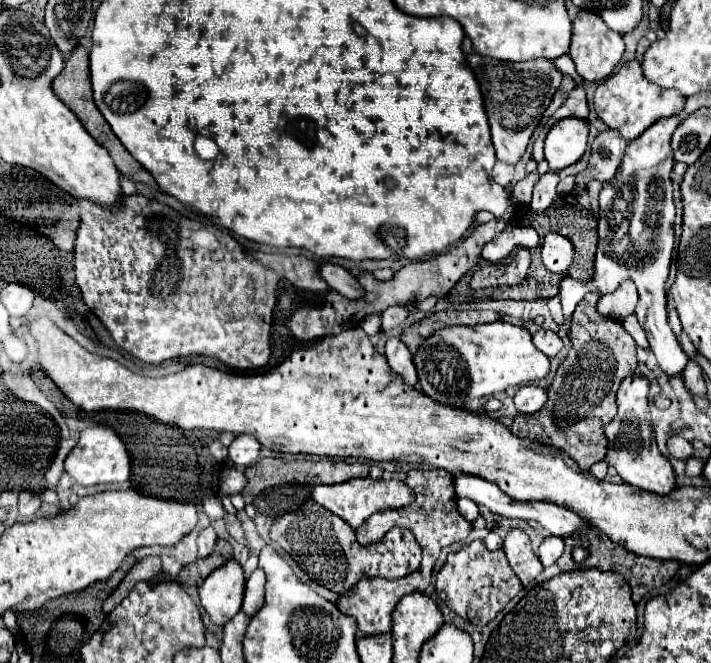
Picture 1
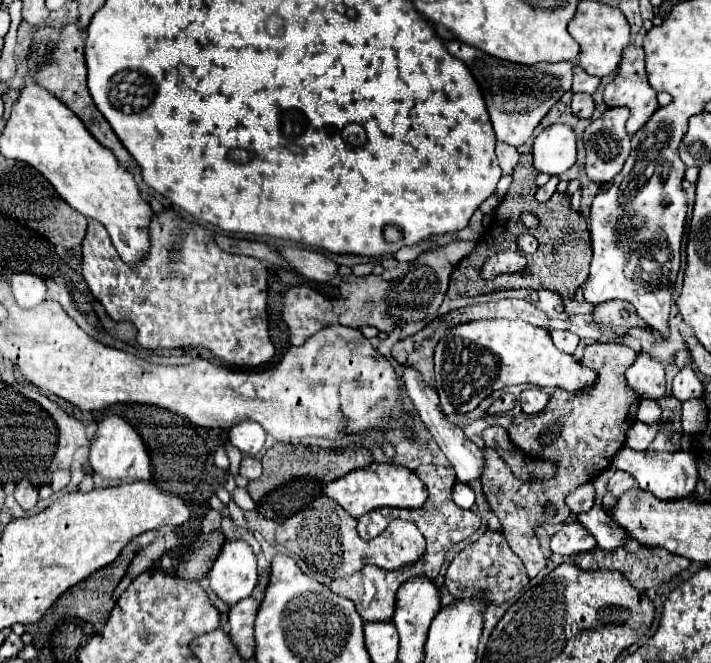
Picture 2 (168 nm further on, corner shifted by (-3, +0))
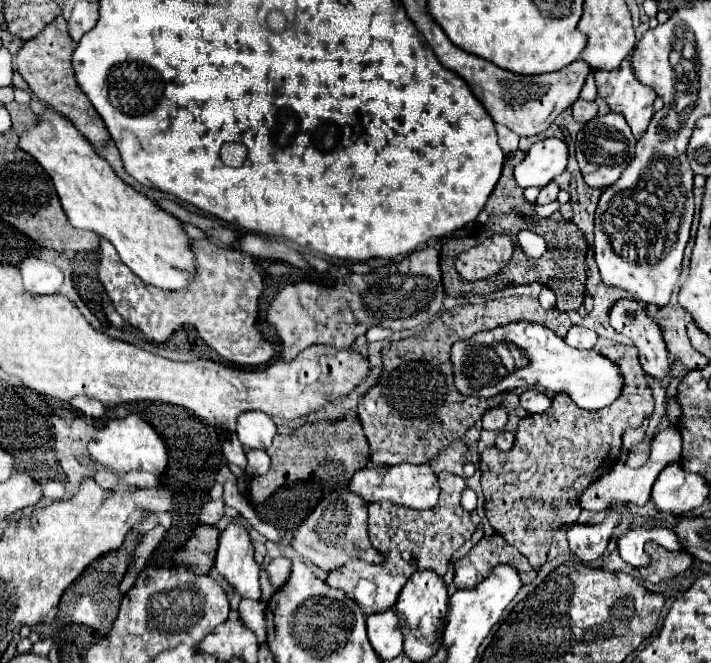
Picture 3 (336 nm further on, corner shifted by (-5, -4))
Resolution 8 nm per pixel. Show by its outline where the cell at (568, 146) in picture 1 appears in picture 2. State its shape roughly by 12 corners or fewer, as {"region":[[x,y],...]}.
{"region":[[552,124],[534,140],[536,170],[560,176],[576,162],[576,132]]}

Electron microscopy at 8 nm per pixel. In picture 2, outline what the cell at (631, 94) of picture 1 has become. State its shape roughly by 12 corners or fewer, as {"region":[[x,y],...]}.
{"region":[[632,44],[604,88],[608,108],[626,106],[630,136],[660,108]]}

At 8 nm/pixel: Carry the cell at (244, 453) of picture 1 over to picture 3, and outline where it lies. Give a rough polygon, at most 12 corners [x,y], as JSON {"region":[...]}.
{"region":[[260,410],[238,416],[236,434],[246,450],[266,450],[276,424]]}

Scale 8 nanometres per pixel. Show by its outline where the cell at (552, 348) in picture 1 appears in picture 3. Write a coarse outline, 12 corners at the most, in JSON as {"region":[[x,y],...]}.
{"region":[[572,326],[564,340],[572,348],[594,348],[594,330]]}

